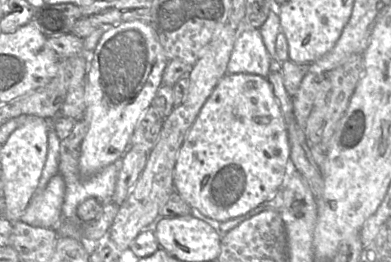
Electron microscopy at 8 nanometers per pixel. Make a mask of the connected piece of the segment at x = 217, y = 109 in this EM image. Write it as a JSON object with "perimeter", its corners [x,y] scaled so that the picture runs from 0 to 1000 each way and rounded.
{"perimeter":[[[583,279],[545,340],[468,538],[445,637],[445,721],[488,794],[573,847],[632,817],[724,718],[729,660],[747,626],[742,588],[731,466],[685,302]]]}

